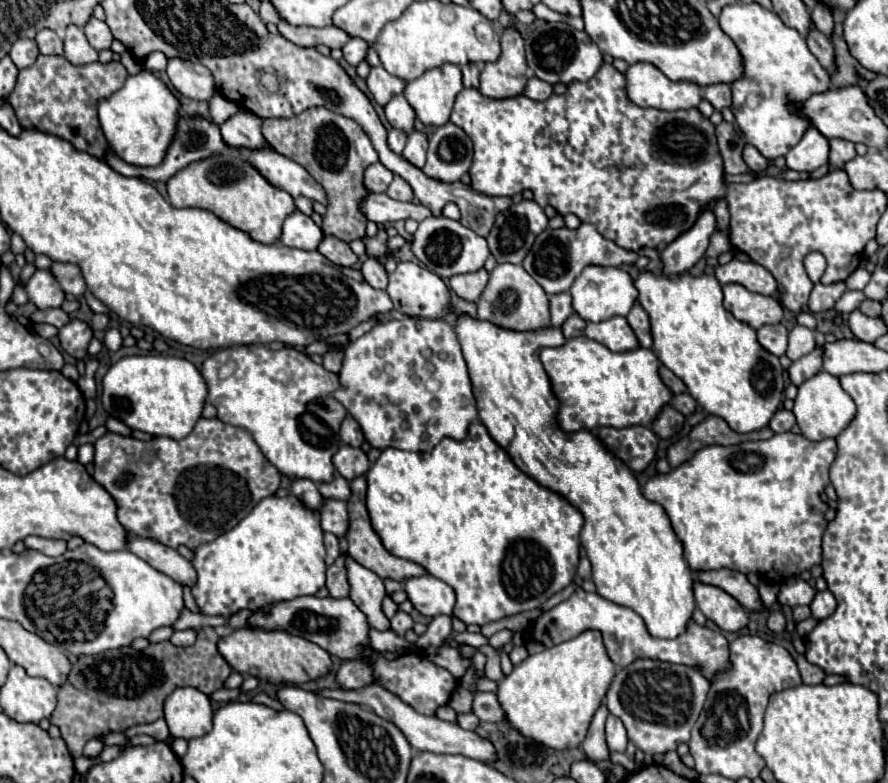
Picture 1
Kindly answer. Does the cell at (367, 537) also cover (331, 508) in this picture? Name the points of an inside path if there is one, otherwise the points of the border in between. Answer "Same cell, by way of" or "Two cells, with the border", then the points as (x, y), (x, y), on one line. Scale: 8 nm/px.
Two cells, with the border (345, 542), (347, 540), (347, 534), (349, 531), (349, 513), (347, 508), (347, 502)

